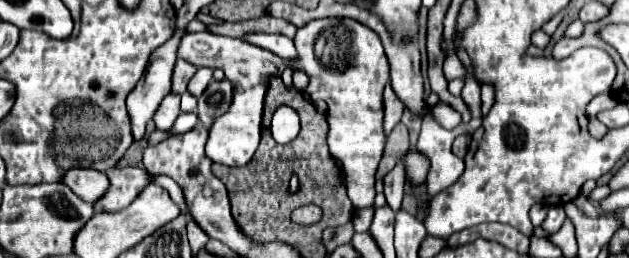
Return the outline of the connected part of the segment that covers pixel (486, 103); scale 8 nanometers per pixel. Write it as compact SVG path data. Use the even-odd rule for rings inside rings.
M483 84L483 86L481 86L481 114L483 114L483 118L487 116L489 108L493 106L493 98L495 98L495 94L493 94L493 86Z

